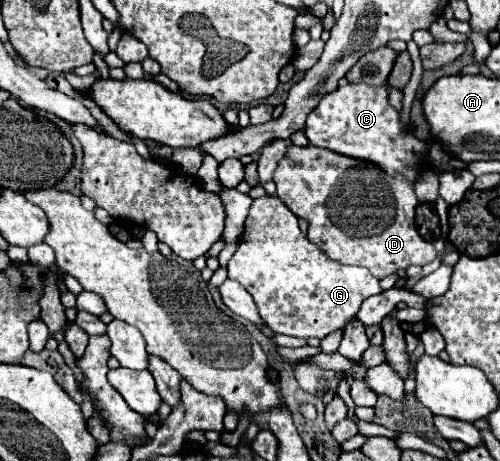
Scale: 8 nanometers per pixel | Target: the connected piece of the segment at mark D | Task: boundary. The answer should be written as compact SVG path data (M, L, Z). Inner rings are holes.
M291 144L273 174L273 182L277 184L277 198L287 204L297 218L309 222L309 240L339 264L369 268L371 274L381 280L393 274L401 276L409 266L425 266L437 258L433 244L423 240L415 228L415 208L419 200L413 190L415 186L409 184L405 176L389 176L375 164L365 164L365 160L353 160L351 156L341 156L325 148L313 148L311 144L303 148Z

